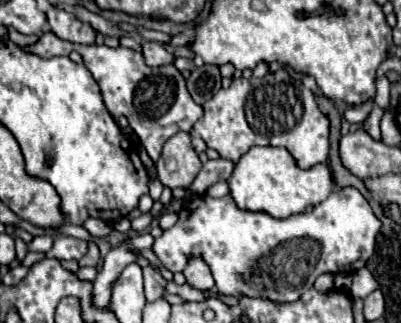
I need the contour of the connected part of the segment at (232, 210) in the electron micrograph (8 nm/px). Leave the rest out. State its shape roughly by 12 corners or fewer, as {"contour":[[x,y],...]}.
{"contour":[[354,187],[286,219],[204,193],[152,251],[222,295],[290,303],[356,273],[382,221]]}

